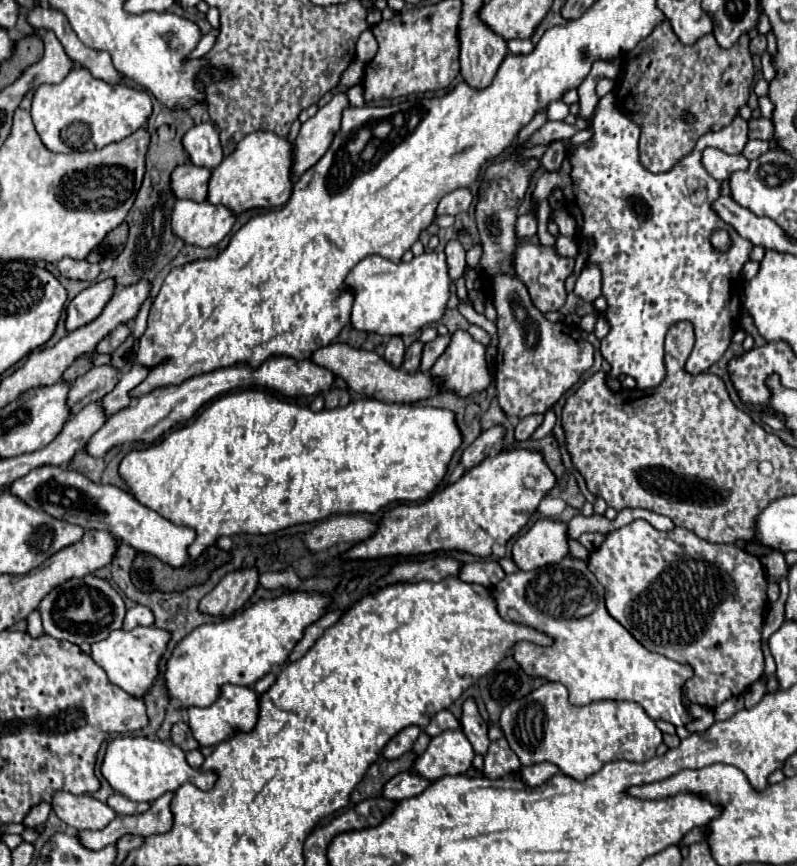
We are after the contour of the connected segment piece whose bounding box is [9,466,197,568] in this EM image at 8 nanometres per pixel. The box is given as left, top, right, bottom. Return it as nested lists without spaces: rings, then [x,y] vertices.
[[[39,466],[35,470],[31,470],[27,476],[13,482],[9,486],[9,490],[37,510],[43,510],[59,520],[79,524],[85,530],[93,530],[93,528],[107,530],[107,532],[115,534],[117,538],[121,538],[121,542],[133,546],[139,552],[153,554],[161,562],[165,562],[173,568],[181,568],[191,560],[187,554],[187,548],[191,546],[191,542],[197,536],[195,530],[169,522],[167,518],[163,518],[155,510],[143,506],[129,492],[125,492],[117,486],[95,484],[87,476],[83,476],[75,470],[69,470],[69,468]]]

